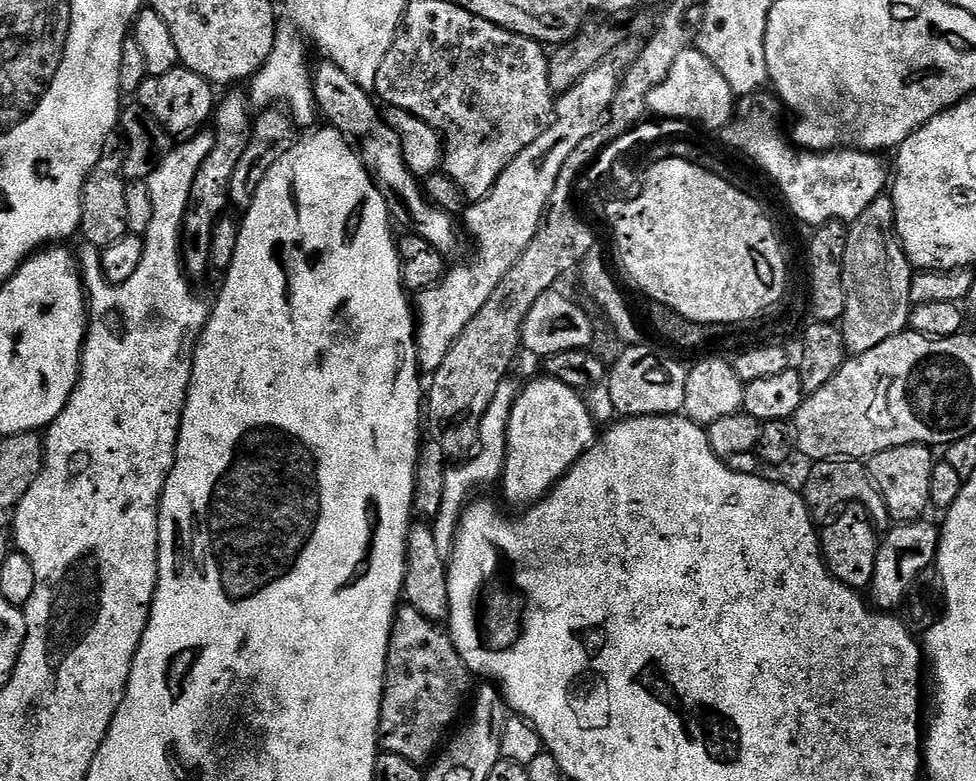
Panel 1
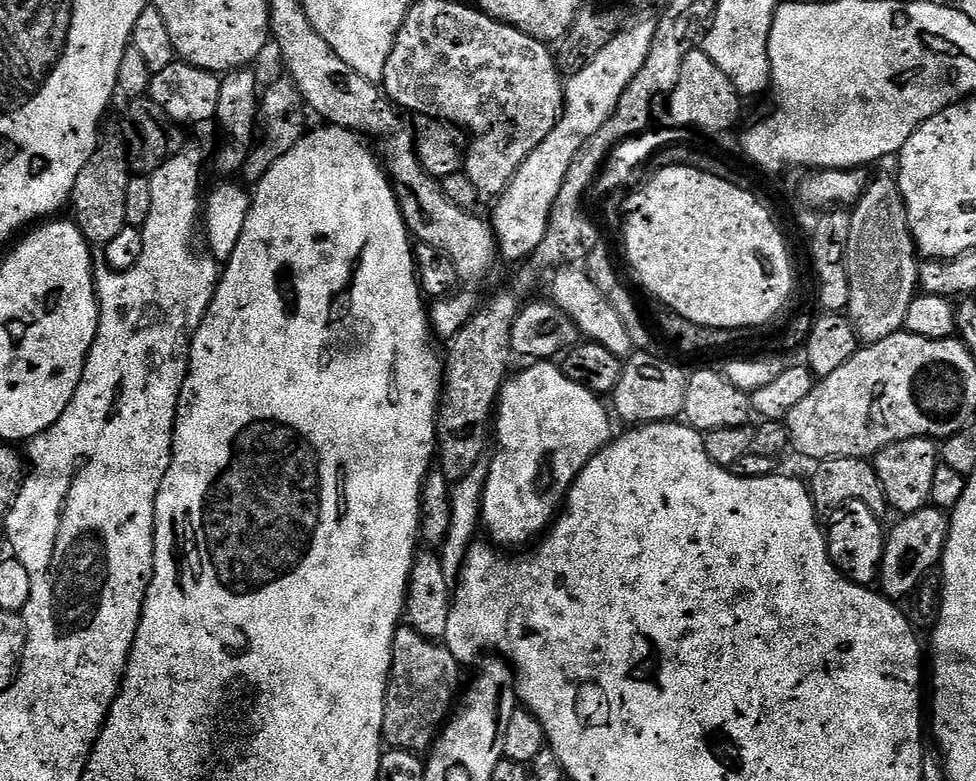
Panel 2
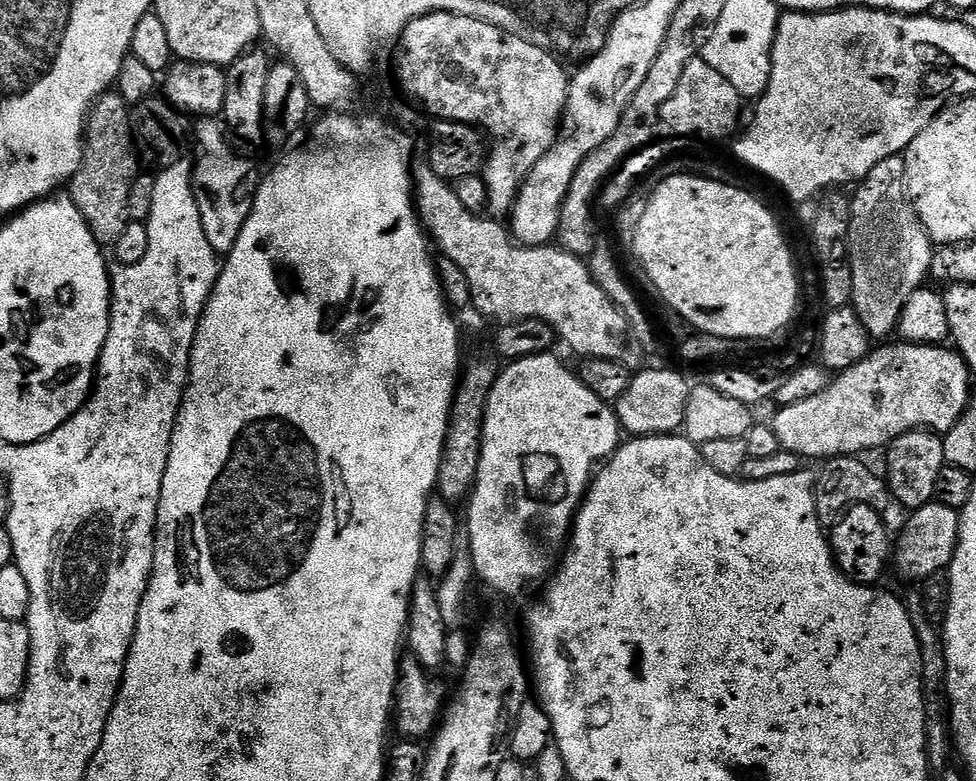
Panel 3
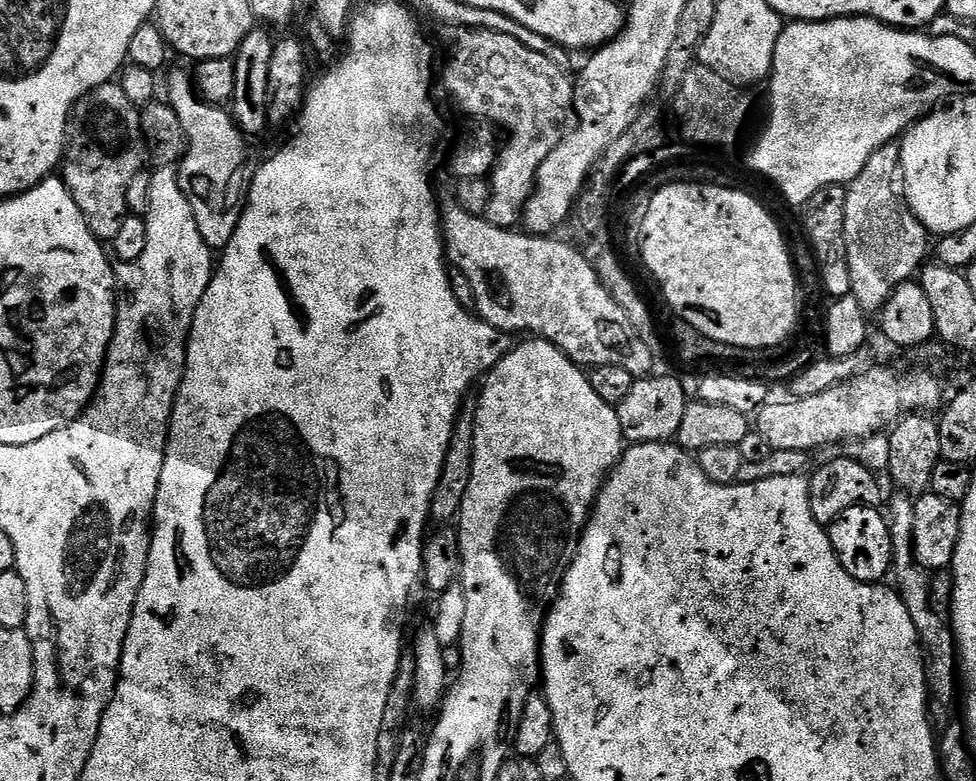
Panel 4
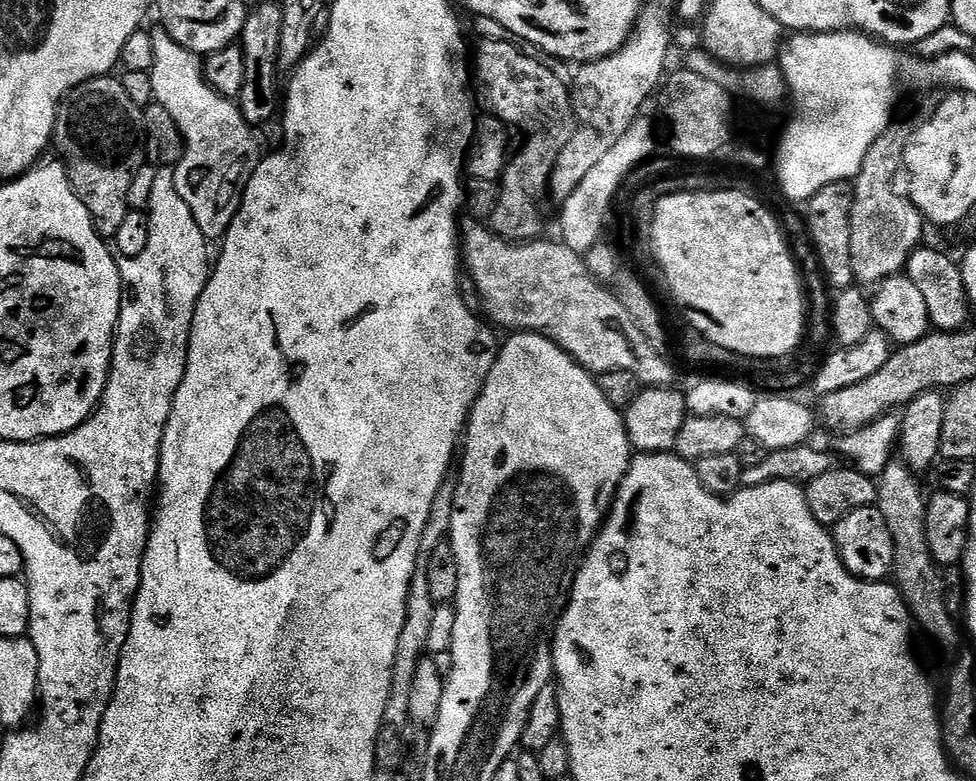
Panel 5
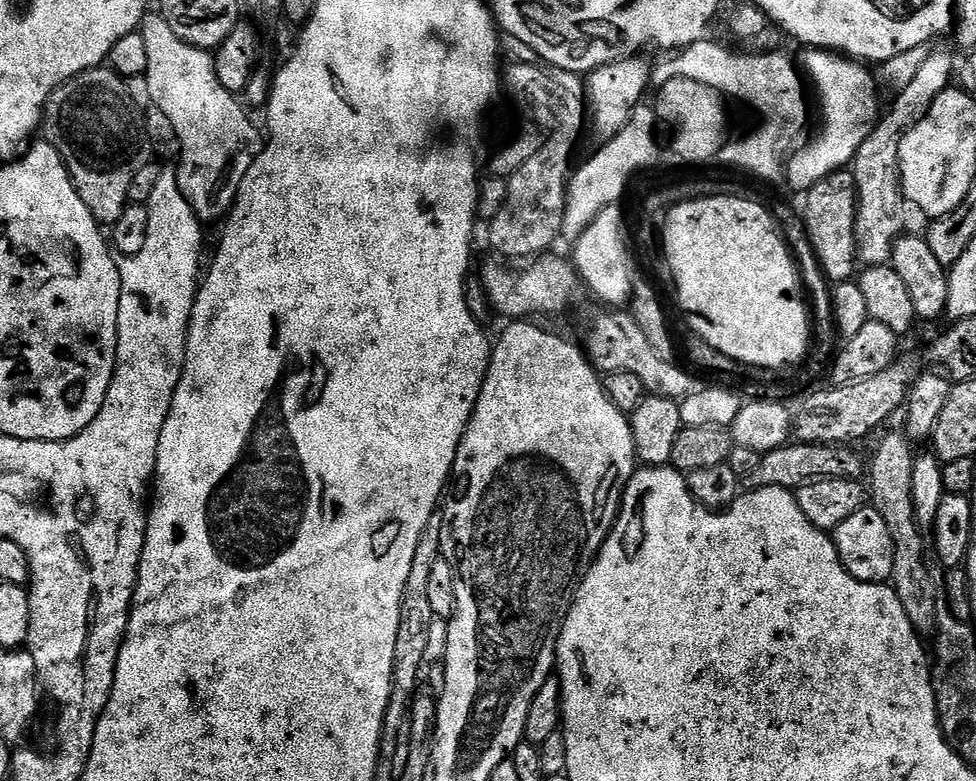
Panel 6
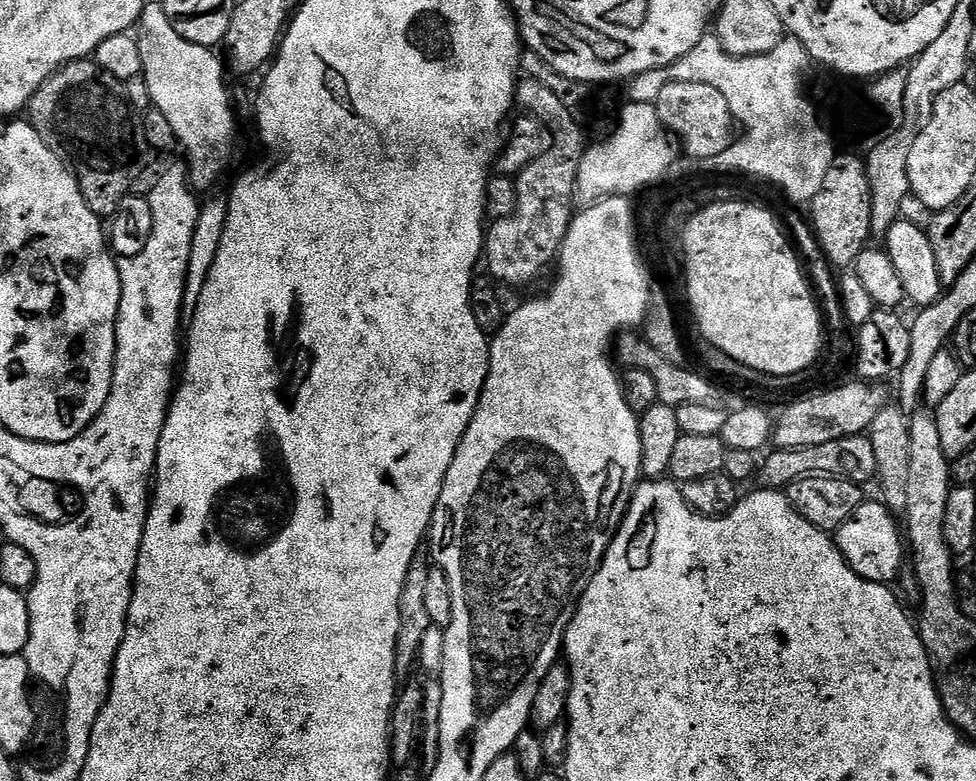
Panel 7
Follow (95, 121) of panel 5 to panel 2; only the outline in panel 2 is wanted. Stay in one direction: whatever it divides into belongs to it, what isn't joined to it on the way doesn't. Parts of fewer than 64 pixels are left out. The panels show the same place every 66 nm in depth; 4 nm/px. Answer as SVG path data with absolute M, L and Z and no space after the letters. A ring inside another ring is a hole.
M123 143L107 144L97 148L90 162L86 162L82 174L78 174L78 182L74 182L74 190L70 197L70 208L76 211L74 223L80 227L80 233L92 246L109 244L128 227L126 222L126 190L130 179L128 153Z

